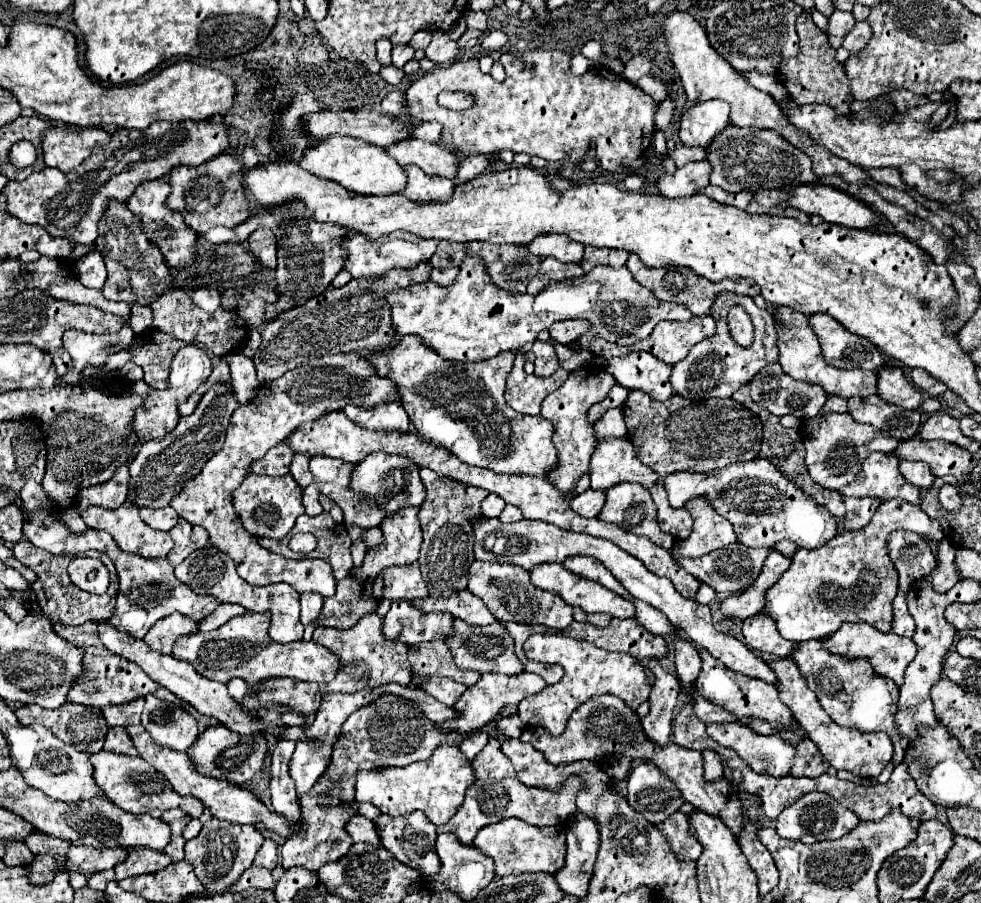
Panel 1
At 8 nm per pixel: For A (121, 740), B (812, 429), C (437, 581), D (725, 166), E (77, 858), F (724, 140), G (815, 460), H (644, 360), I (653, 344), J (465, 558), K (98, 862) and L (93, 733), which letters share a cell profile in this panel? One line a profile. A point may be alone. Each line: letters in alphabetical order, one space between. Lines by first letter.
A
B G
C J
D F
E K
H
I
L

